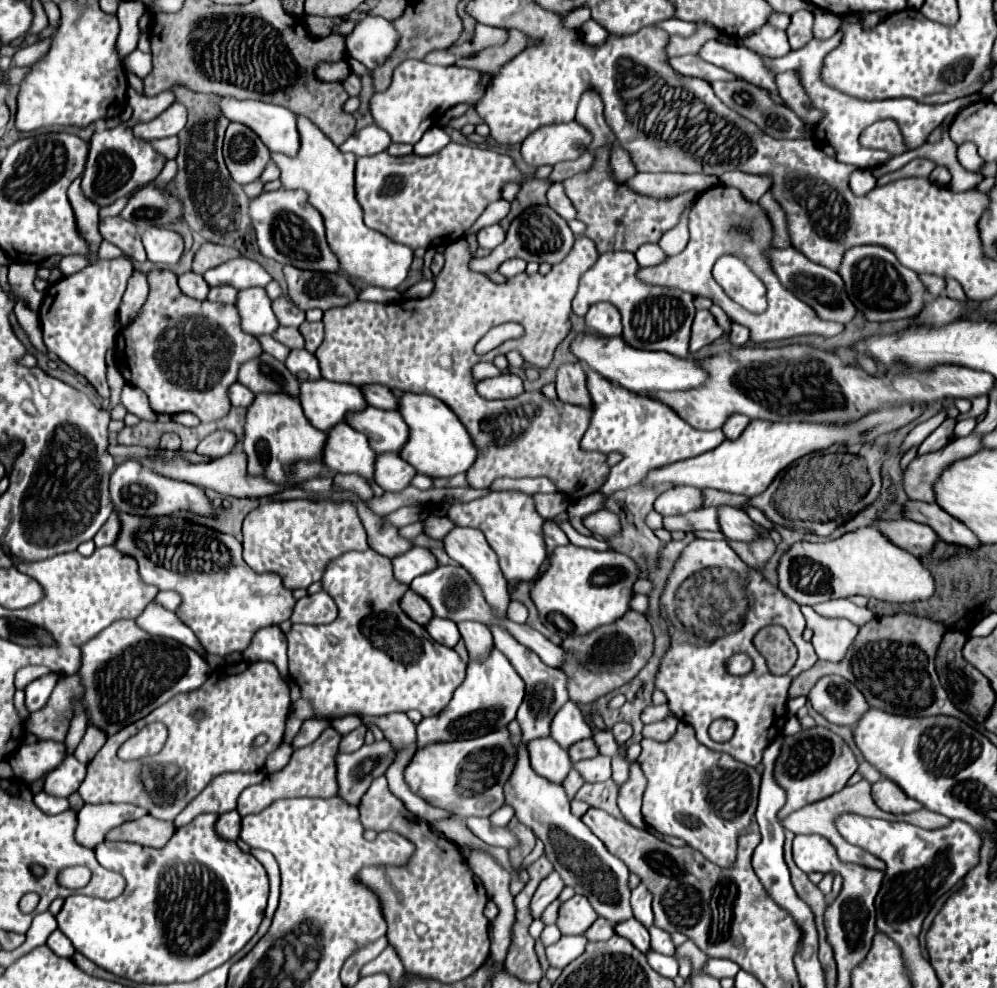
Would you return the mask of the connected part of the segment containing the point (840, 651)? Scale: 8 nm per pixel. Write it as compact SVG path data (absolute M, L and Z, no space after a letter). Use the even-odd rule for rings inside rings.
M802 606L802 614L806 618L806 626L814 632L812 644L822 660L842 660L854 636L858 634L858 626L844 618L824 618L814 612L812 606Z

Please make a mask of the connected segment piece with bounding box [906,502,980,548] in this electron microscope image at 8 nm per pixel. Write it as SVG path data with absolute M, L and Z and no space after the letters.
M926 502L906 504L906 518L930 526L938 534L938 538L944 542L950 542L950 544L954 542L968 548L976 548L980 544L978 538L964 524L960 524L956 518L946 514L936 502L934 504L926 504Z

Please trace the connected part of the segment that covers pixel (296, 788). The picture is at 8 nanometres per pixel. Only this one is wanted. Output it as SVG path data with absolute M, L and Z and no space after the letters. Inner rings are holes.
M326 728L326 732L322 732L322 736L318 736L318 740L314 744L296 750L292 754L290 762L286 764L286 768L282 768L280 772L268 774L266 780L262 780L262 784L246 788L240 794L240 798L238 798L238 812L240 812L240 816L258 814L264 808L268 808L272 802L282 800L282 798L300 798L300 796L308 796L308 798L332 798L338 792L334 756L338 754L340 738L342 736L336 730Z

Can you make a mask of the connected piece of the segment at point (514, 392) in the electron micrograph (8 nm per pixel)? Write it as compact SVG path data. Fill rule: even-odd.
M498 374L494 378L486 378L476 382L476 392L486 400L500 400L500 398L514 398L520 396L524 390L522 380L514 374Z

